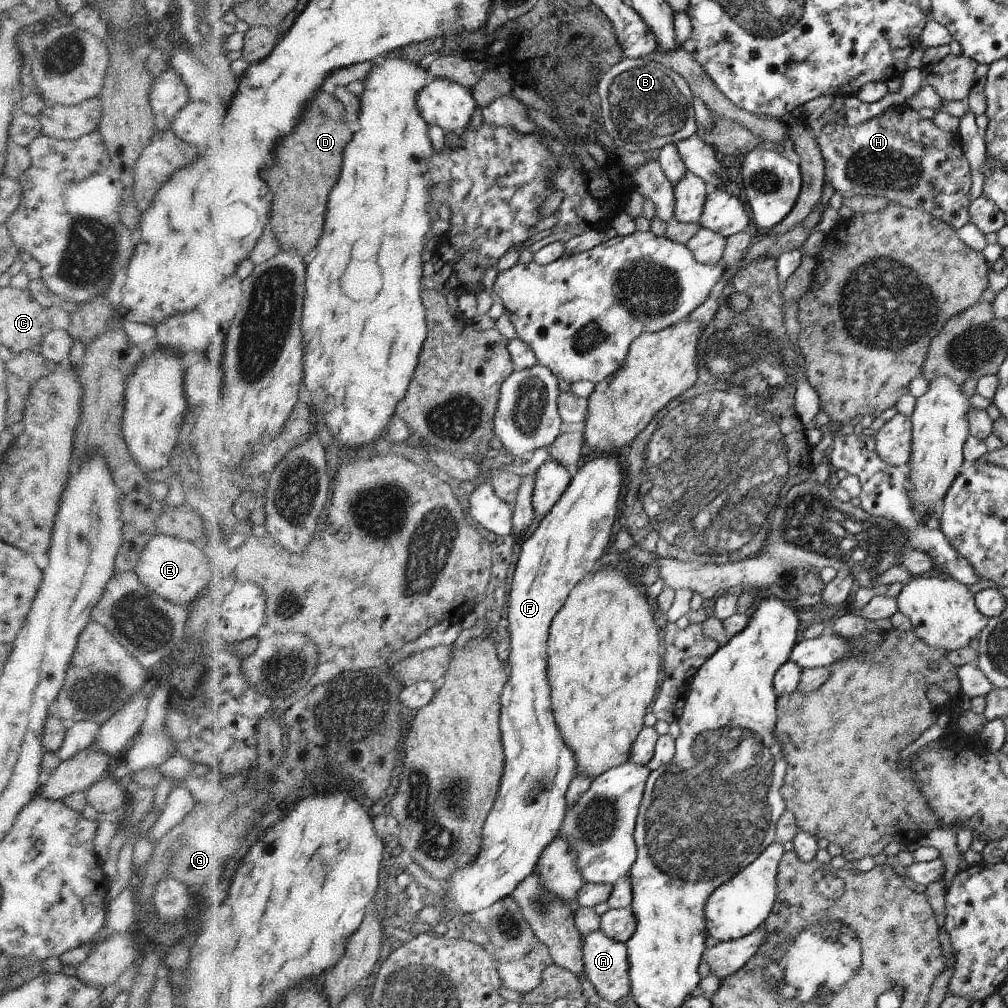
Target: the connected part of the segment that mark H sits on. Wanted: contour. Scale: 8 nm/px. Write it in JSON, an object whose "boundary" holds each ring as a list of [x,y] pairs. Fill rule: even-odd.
{"boundary":[[[902,105],[887,111],[867,121],[849,127],[830,125],[817,127],[817,145],[825,162],[825,180],[830,182],[835,192],[842,197],[857,194],[882,196],[890,203],[896,203],[911,209],[922,209],[933,217],[948,223],[955,230],[962,229],[972,222],[970,198],[972,190],[972,168],[964,154],[964,144],[960,133],[954,130],[942,130],[938,122],[926,118],[922,111]]]}

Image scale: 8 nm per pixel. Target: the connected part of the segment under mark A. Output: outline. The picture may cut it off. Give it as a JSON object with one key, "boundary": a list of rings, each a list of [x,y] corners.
{"boundary":[[[600,929],[582,940],[583,974],[595,986],[599,996],[615,1004],[630,1001],[632,994],[625,943],[608,938]]]}

